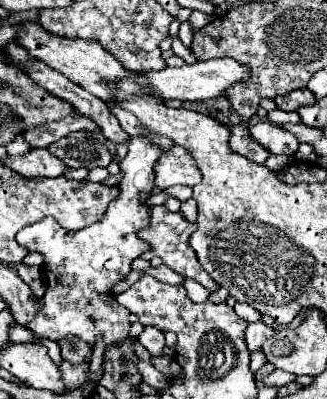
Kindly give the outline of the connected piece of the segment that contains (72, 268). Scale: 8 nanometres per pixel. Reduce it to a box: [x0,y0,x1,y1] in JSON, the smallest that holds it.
[18,135,162,345]

